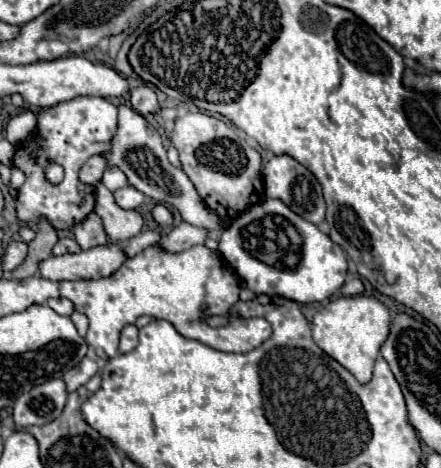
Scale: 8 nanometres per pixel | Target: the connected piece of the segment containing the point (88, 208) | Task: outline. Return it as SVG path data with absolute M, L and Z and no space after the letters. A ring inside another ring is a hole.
M76 97L76 99L70 99L70 101L58 103L54 107L42 109L38 113L38 131L36 131L36 135L26 139L24 143L16 145L14 167L22 169L26 173L26 183L18 189L18 197L16 197L18 219L22 223L46 219L56 229L72 229L76 223L82 223L94 211L96 195L94 195L94 187L92 185L84 185L78 179L78 173L80 173L82 165L92 155L112 149L112 139L116 135L116 129L118 129L118 109L110 101L106 101L104 97ZM50 163L60 163L64 167L64 179L60 183L56 183L56 185L50 183L46 179L46 173L44 173Z

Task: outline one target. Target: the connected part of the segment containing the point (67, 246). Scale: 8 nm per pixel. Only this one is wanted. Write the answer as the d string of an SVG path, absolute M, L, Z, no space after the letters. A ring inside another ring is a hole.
M60 239L54 247L54 255L66 255L66 253L78 253L80 245L74 239Z

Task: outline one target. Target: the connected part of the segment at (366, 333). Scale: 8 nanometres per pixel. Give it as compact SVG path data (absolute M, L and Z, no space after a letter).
M338 297L322 307L312 319L314 343L332 359L336 359L344 369L348 369L360 383L372 379L374 363L380 355L380 347L390 335L390 313L374 297Z

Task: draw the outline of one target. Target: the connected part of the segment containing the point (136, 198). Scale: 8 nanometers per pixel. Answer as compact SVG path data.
M122 187L114 193L116 205L124 207L124 209L138 209L144 201L144 195L140 191L136 191L134 187Z

